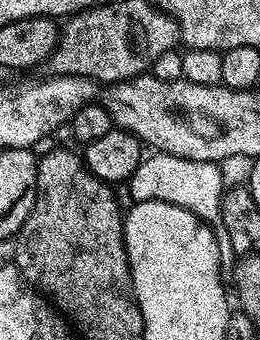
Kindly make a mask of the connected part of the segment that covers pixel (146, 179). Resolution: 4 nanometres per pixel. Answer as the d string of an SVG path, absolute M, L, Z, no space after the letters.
M149 152L141 161L134 175L128 178L126 188L133 202L161 201L174 203L174 207L182 207L190 211L199 221L212 227L217 241L227 242L226 227L220 221L220 208L224 198L226 182L224 173L215 161L199 161L198 159L182 159L169 153Z

